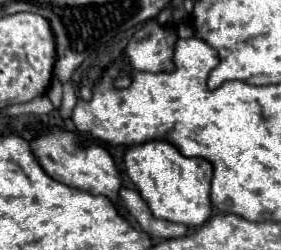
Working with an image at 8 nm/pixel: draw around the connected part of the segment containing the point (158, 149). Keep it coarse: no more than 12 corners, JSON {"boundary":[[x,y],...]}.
{"boundary":[[166,140],[126,146],[156,218],[202,226],[212,164]]}

